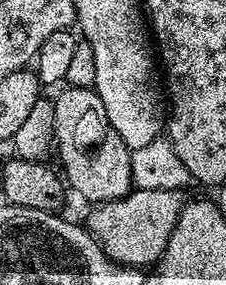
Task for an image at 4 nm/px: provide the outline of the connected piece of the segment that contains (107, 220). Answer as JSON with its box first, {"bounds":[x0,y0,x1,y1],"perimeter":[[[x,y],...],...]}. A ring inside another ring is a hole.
{"bounds":[87,189,186,268],"perimeter":[[[132,189],[126,198],[94,205],[89,214],[87,229],[105,250],[112,262],[134,268],[152,267],[161,261],[163,252],[175,232],[175,224],[186,199],[179,190]]]}

